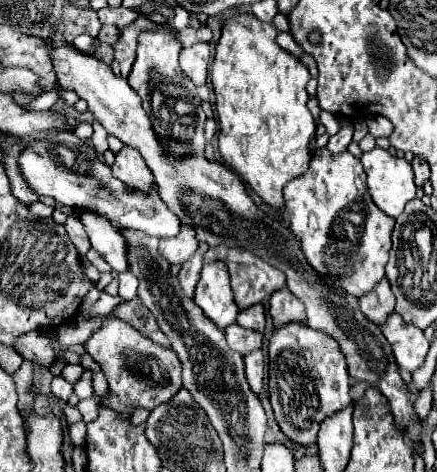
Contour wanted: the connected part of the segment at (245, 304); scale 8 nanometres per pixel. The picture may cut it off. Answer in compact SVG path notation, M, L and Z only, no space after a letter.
M210 246L204 254L204 262L214 262L220 260L224 262L224 266L228 268L230 274L230 284L232 284L232 292L234 292L234 300L238 304L240 310L250 308L252 304L264 302L270 298L272 292L280 290L286 286L286 278L280 270L276 270L274 266L266 264L264 260L260 260L258 256L254 256L248 250L238 250L238 248L226 248L226 246Z

